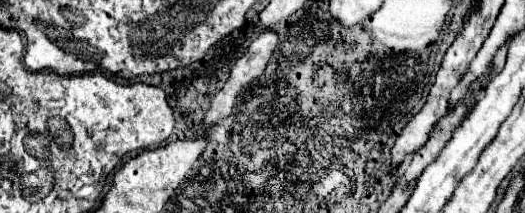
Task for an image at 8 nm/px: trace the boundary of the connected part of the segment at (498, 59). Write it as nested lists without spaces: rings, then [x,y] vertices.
[[[509,40],[497,50],[497,54],[493,56],[493,66],[491,66],[491,70],[497,74],[497,72],[501,72],[501,68],[503,68],[503,64],[505,64],[505,56],[507,56],[507,48],[509,48]]]

